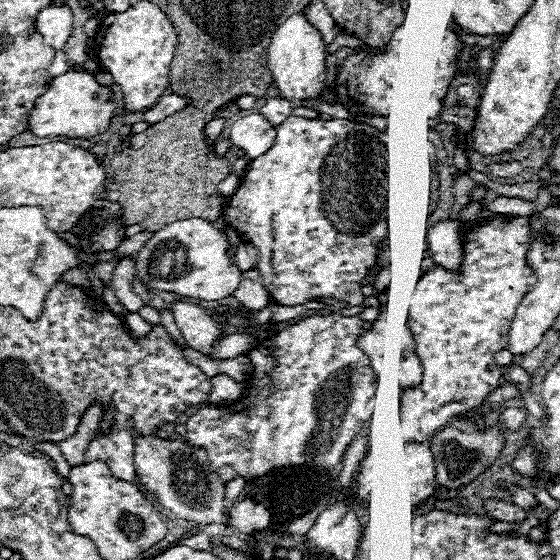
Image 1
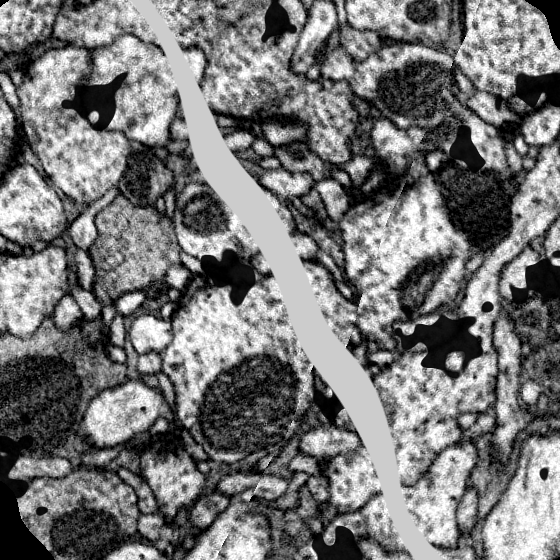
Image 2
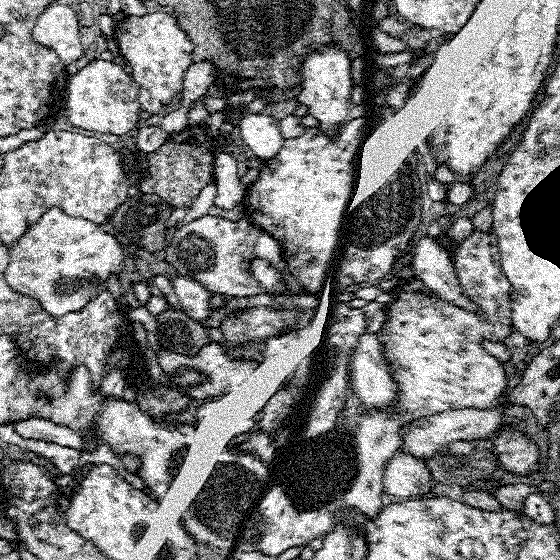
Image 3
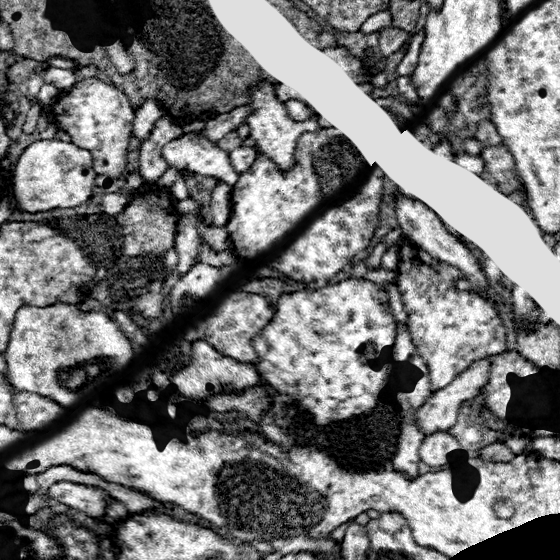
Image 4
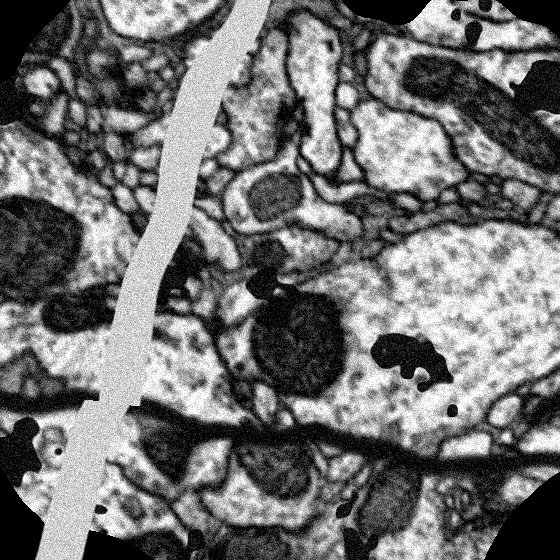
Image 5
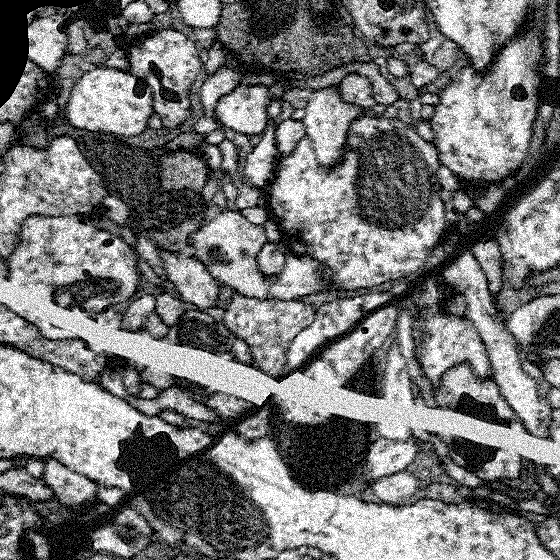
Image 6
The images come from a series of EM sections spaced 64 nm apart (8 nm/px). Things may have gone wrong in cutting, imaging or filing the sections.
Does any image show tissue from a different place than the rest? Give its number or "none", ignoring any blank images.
5

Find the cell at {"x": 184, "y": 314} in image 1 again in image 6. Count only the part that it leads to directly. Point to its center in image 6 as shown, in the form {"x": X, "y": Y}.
{"x": 197, "y": 286}

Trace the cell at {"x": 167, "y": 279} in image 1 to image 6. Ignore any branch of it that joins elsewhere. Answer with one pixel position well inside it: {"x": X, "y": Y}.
{"x": 229, "y": 247}

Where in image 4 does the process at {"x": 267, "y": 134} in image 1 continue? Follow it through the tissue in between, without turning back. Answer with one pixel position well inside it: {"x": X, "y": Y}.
{"x": 192, "y": 153}

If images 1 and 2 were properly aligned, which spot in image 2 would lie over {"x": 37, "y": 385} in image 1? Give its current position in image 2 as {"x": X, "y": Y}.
{"x": 254, "y": 18}

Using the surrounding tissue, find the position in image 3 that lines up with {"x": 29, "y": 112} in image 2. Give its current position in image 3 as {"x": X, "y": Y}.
{"x": 25, "y": 151}

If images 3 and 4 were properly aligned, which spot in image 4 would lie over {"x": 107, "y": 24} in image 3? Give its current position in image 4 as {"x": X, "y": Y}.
{"x": 35, "y": 104}

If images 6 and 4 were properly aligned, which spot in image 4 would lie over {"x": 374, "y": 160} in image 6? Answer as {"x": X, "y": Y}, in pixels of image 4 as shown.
{"x": 337, "y": 171}

